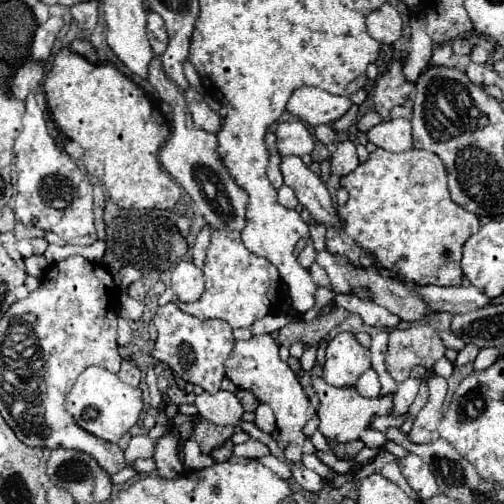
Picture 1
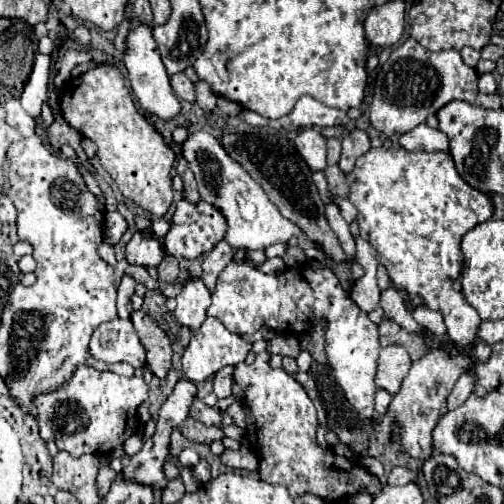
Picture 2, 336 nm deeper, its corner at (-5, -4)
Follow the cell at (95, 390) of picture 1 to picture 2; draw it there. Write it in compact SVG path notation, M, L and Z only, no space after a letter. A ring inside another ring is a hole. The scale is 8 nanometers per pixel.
M79 366L73 376L55 390L35 396L39 434L73 458L83 454L109 454L137 432L137 406L147 402L147 384L139 376L119 376L99 372L91 366Z

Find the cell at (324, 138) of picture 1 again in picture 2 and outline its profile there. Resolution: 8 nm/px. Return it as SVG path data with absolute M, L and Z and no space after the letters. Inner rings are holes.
M327 138L327 164L337 164L341 156L341 142L337 138Z

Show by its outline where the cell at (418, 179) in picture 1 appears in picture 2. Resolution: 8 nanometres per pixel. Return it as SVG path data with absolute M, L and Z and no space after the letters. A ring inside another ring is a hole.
M401 146L371 148L367 154L359 156L355 168L347 174L347 186L351 190L349 200L359 210L357 222L361 238L367 240L377 250L377 260L387 268L393 286L409 294L419 294L425 300L427 308L439 310L443 314L447 324L447 336L453 342L461 346L471 346L479 360L487 360L491 346L487 342L477 340L481 318L465 302L463 294L451 288L451 280L455 280L461 274L463 266L461 238L471 228L493 216L491 196L469 186L459 176L449 152L407 152Z

